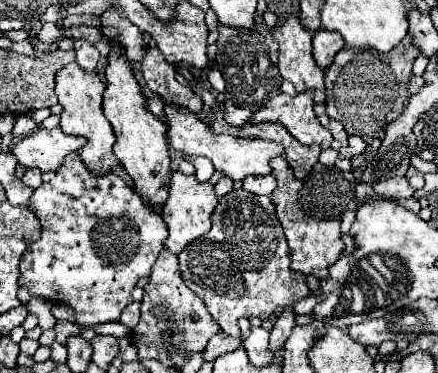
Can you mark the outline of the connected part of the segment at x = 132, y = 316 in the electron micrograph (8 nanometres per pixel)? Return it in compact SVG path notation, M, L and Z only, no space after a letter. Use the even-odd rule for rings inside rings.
M130 303L126 309L124 309L124 313L122 313L122 317L120 317L120 323L122 325L126 325L126 327L136 327L136 323L140 321L140 303Z

